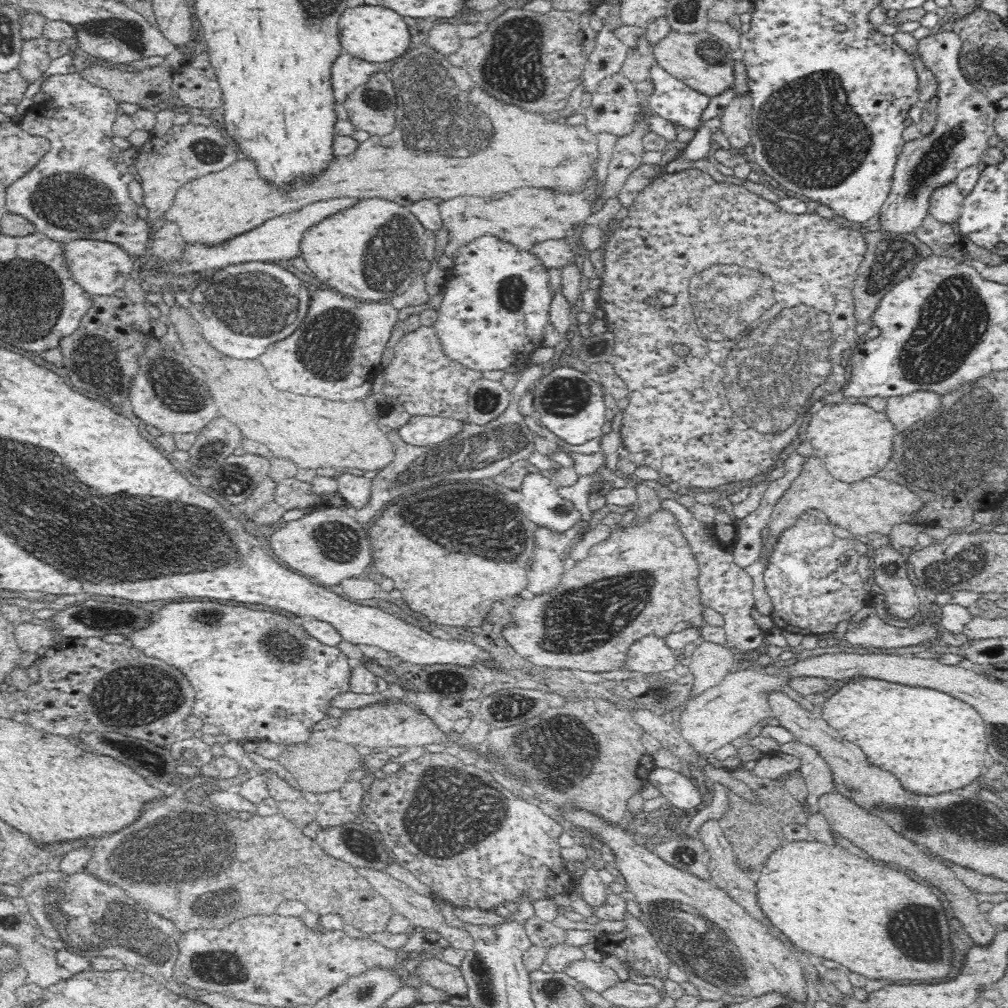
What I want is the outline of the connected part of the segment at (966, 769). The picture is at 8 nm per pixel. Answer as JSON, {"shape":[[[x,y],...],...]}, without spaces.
{"shape":[[[872,678],[854,679],[826,700],[819,713],[842,740],[864,750],[866,758],[870,758],[870,765],[892,772],[906,790],[916,794],[934,796],[966,788],[982,774],[984,760],[990,758],[987,733],[980,714],[966,702],[935,689],[912,688]]]}

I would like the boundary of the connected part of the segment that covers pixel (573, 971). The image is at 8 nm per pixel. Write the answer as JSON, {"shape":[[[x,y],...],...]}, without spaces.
{"shape":[[[589,959],[576,961],[567,967],[565,972],[579,983],[584,983],[590,990],[601,993],[620,981],[620,977],[608,966],[592,962]]]}

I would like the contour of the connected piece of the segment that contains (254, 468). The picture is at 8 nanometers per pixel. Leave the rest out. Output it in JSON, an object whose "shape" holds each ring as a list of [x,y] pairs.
{"shape":[[[175,304],[169,310],[169,319],[179,332],[180,341],[185,350],[185,355],[190,358],[192,365],[198,367],[198,372],[206,374],[206,384],[210,386],[210,390],[204,392],[212,392],[214,402],[220,408],[220,414],[226,416],[228,420],[232,420],[244,438],[240,441],[240,447],[246,452],[243,455],[236,456],[230,454],[224,460],[227,464],[236,464],[244,467],[248,475],[256,482],[262,482],[270,469],[270,461],[273,456],[275,458],[292,458],[297,468],[310,469],[314,462],[314,470],[318,468],[334,468],[334,464],[338,464],[340,468],[356,468],[356,470],[365,470],[368,475],[386,468],[395,458],[395,445],[388,440],[386,433],[378,427],[378,423],[374,417],[366,412],[364,404],[354,404],[354,402],[328,402],[324,398],[320,398],[320,406],[312,402],[312,398],[308,396],[306,402],[304,398],[296,396],[296,394],[288,394],[288,392],[278,392],[274,386],[270,386],[268,382],[268,374],[264,370],[264,366],[258,360],[234,360],[234,358],[226,358],[226,356],[218,356],[216,358],[216,350],[214,346],[204,340],[201,329],[194,326],[194,318],[188,314],[188,310],[179,304]]]}

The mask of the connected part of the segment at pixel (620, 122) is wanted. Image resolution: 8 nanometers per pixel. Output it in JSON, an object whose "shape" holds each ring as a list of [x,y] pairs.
{"shape":[[[621,72],[603,78],[598,88],[589,96],[589,103],[581,110],[586,116],[586,127],[594,134],[610,132],[617,137],[630,134],[637,123],[636,114],[641,110],[640,95],[635,84]]]}

